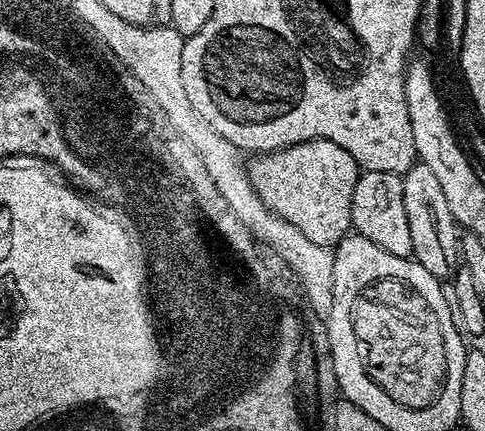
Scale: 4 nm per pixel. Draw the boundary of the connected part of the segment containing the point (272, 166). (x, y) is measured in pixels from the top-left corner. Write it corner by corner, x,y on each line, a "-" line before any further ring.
313,139
291,147
281,147
279,151
258,153
251,159
254,160
251,163
249,160
248,163
250,184
254,186
260,201
272,214
298,227
300,232
308,237
308,241
315,242
316,245
333,248
341,239
346,238
352,227
352,193
356,189
360,168
352,156
340,149
340,145
332,141

